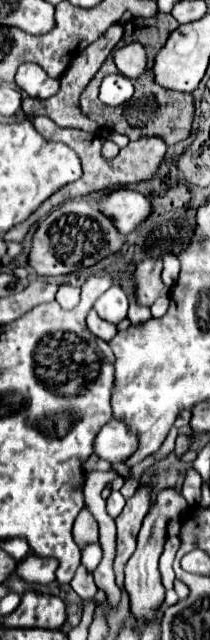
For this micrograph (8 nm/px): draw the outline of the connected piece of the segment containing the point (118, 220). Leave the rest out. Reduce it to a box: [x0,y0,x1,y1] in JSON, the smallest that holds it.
[99,188,151,234]

